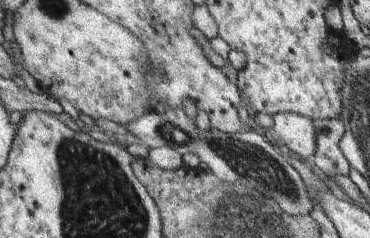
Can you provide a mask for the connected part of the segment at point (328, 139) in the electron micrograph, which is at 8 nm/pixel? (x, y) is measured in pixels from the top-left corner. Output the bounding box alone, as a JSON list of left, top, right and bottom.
[312,119,350,175]

